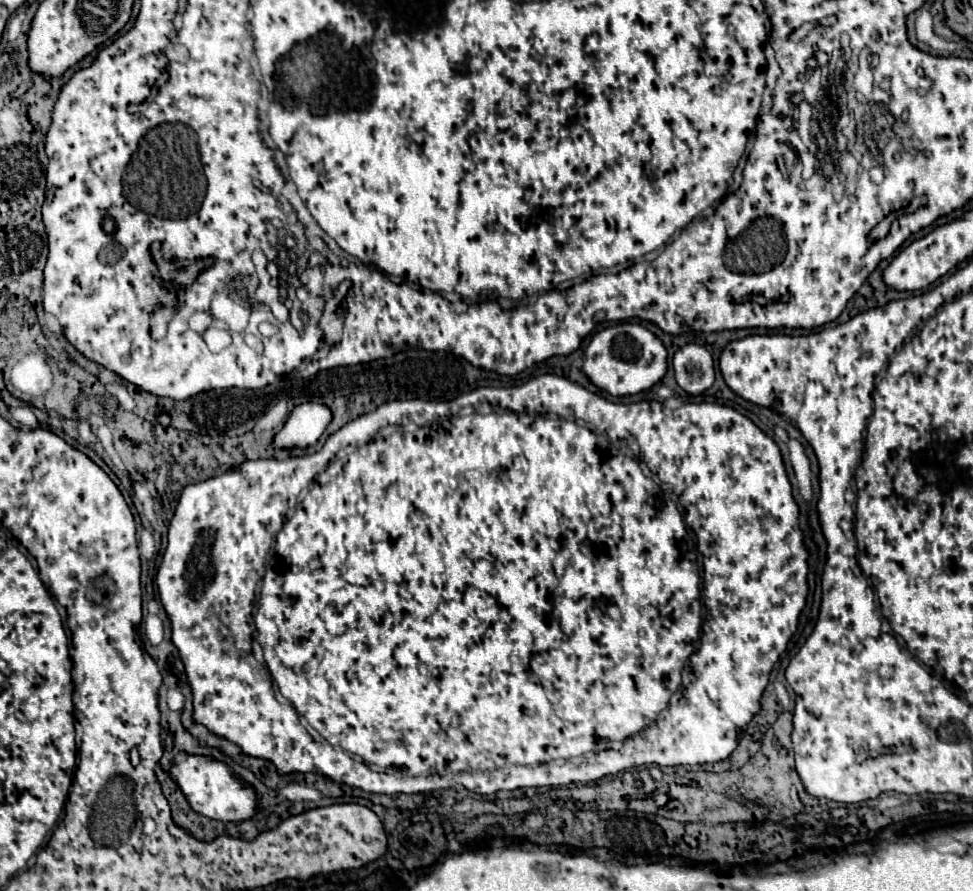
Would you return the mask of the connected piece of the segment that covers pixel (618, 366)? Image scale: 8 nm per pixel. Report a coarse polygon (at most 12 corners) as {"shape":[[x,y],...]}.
{"shape":[[635,322],[605,328],[583,372],[611,396],[655,386],[667,348]]}

